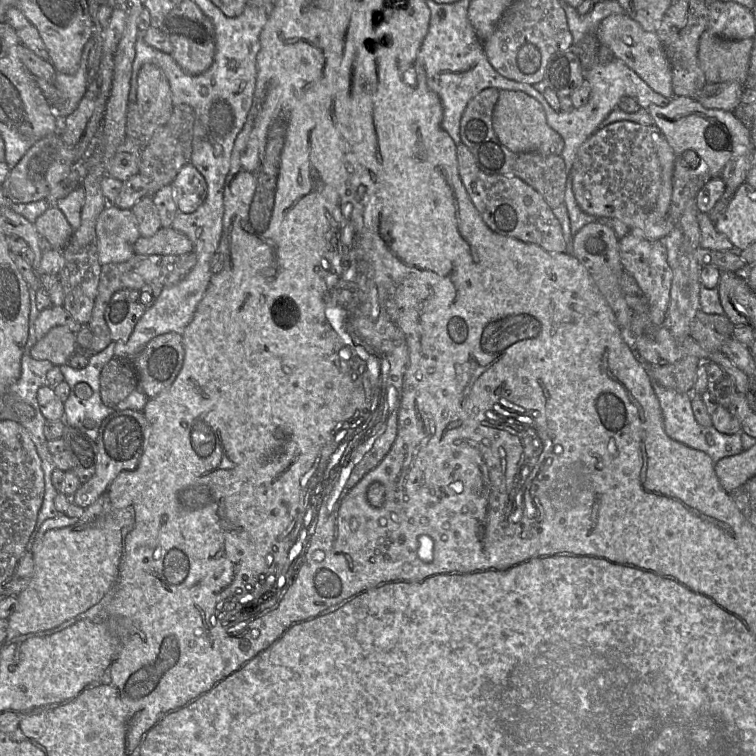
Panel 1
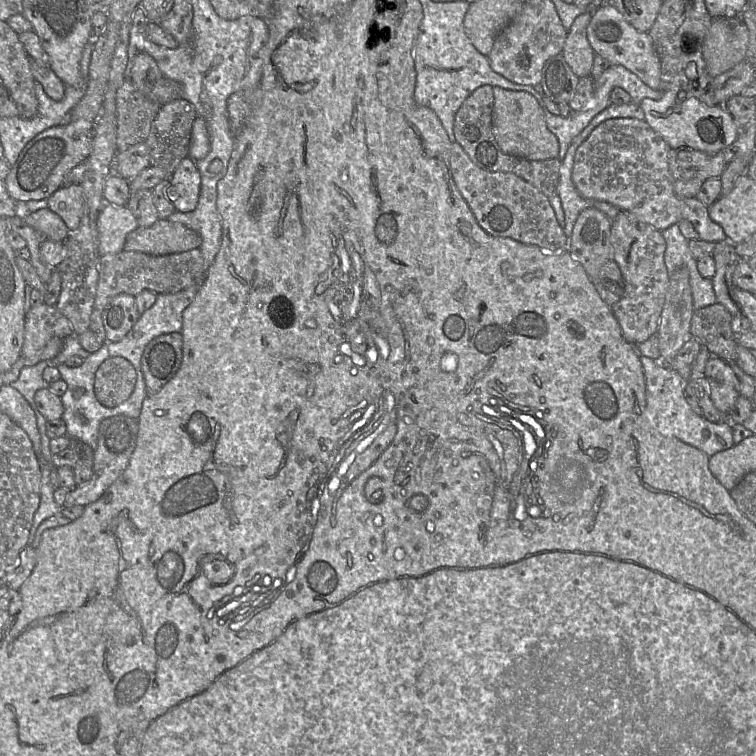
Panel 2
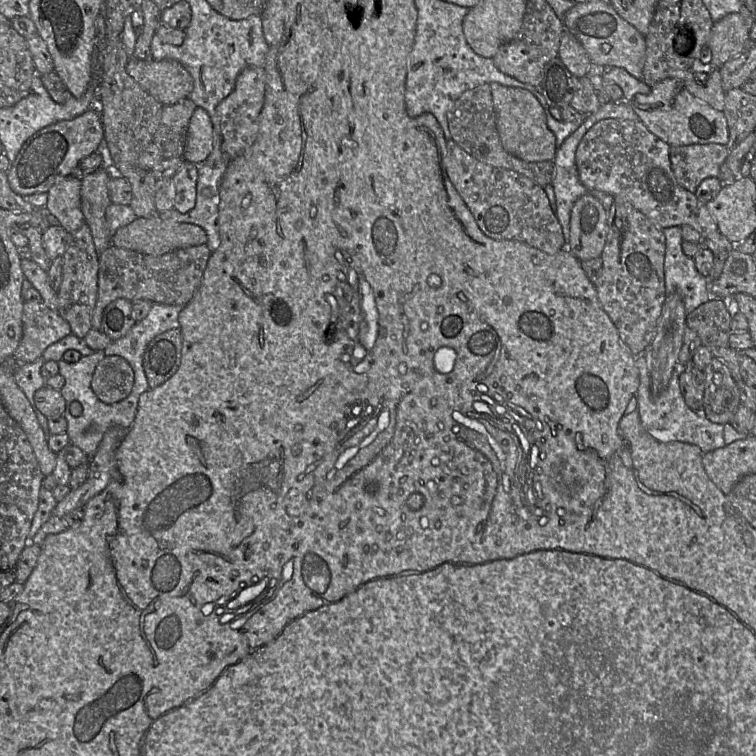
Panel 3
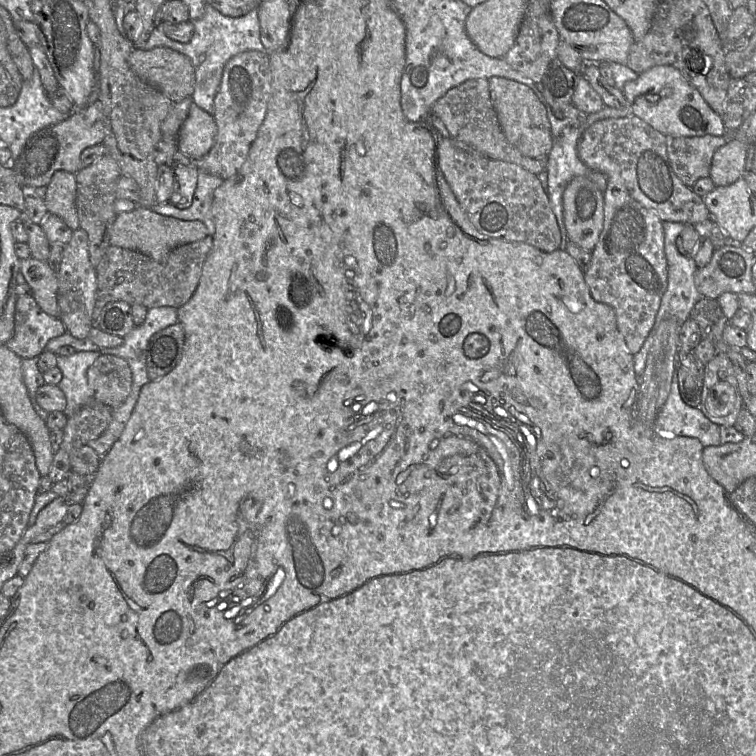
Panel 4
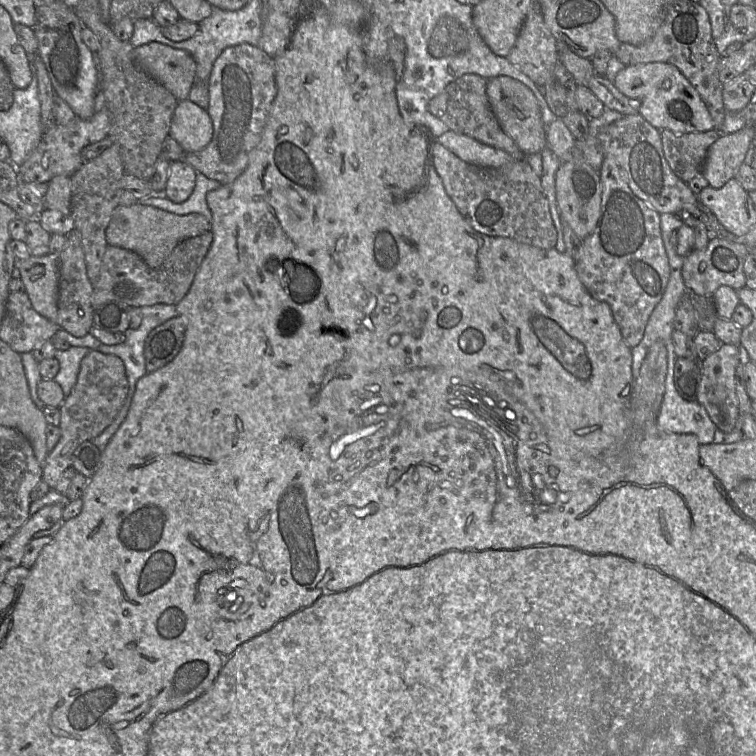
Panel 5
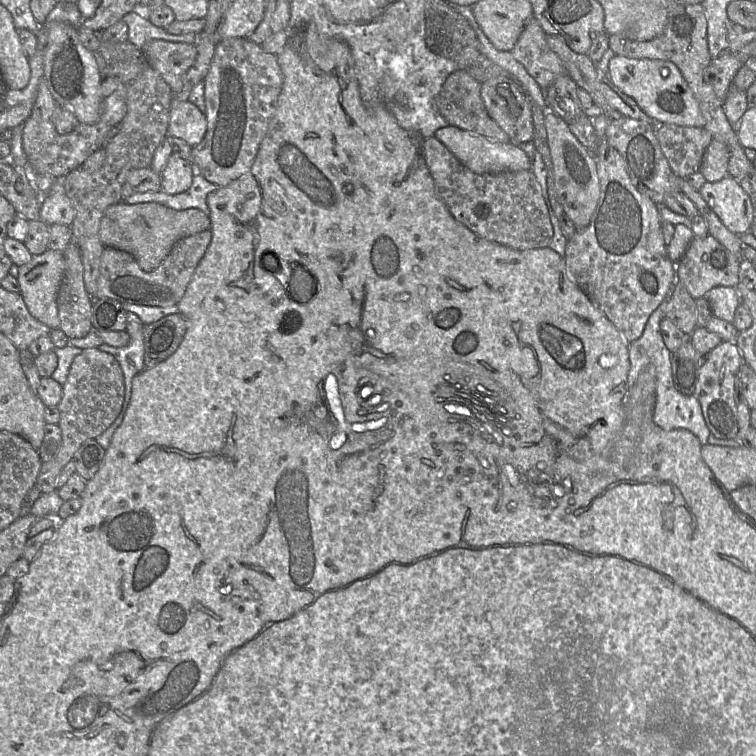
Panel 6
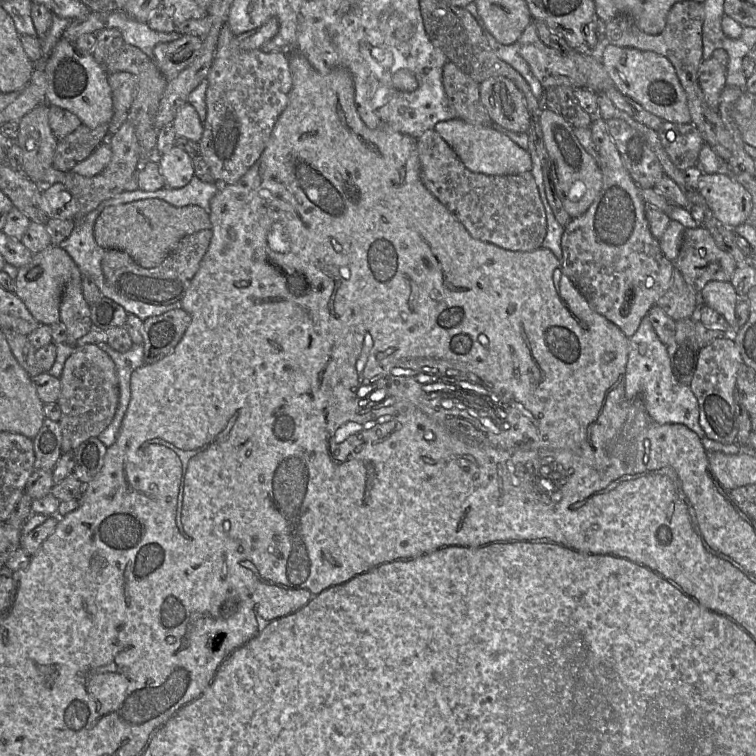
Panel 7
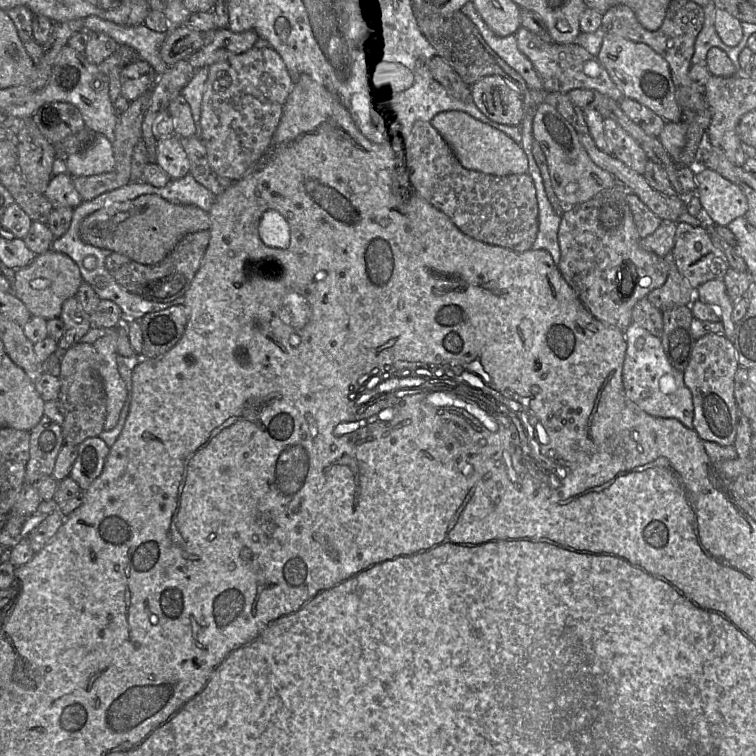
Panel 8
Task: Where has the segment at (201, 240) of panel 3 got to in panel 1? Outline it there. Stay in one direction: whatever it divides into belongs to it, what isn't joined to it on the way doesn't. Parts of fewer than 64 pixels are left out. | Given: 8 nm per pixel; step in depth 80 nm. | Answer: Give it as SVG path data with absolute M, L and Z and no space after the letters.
M162 227L151 237L140 236L134 251L140 255L182 255L193 252L193 243L173 227Z

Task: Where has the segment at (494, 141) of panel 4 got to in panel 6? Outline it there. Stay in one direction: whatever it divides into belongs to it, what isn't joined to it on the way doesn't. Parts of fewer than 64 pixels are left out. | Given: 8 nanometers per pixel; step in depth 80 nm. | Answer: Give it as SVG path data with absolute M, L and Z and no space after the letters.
M463 70L451 73L436 98L436 108L449 125L480 134L492 141L509 143L509 135L491 118L484 104L482 83Z

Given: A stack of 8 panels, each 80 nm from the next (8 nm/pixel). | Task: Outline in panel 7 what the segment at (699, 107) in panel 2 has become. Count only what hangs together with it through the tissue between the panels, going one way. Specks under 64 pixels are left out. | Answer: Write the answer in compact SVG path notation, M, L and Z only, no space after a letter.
M608 44L604 48L600 62L614 87L622 94L635 100L645 110L663 121L678 124L691 123L686 93L681 86L674 66L666 57L652 51Z

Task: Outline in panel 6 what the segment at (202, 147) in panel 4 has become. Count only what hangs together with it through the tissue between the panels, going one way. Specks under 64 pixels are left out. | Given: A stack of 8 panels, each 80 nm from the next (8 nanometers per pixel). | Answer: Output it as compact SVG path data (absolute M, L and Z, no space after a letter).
M188 100L172 102L168 137L183 139L193 148L203 140L206 131L206 114L197 106Z

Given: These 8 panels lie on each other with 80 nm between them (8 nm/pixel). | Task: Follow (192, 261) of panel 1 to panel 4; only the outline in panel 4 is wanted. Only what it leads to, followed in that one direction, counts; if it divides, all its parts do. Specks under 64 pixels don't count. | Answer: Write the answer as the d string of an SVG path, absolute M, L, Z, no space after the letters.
M207 235L202 240L173 249L162 261L130 249L109 246L96 267L97 293L92 313L93 326L97 325L100 313L110 302L124 301L129 305L142 305L146 308L184 305L196 290L203 264L213 244L213 237Z

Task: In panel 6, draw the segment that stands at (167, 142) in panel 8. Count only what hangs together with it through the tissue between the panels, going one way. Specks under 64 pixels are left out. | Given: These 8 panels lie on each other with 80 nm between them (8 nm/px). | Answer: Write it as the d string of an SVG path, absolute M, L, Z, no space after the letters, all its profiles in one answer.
M171 154L161 172L162 191L175 195L187 191L196 173L194 165L176 154Z

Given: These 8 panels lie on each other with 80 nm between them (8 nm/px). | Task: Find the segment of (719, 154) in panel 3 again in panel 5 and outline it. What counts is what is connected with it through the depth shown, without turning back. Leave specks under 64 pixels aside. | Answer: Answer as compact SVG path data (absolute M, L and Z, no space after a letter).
M660 130L664 156L674 174L685 183L702 175L708 148L723 134L719 130L676 133Z

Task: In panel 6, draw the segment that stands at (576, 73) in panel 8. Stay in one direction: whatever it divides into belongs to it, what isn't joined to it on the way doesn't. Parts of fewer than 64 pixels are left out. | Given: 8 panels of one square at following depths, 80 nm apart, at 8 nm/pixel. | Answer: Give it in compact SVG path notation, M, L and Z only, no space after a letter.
M533 17L512 50L514 57L542 88L566 73L560 58L549 47L546 36L539 21Z

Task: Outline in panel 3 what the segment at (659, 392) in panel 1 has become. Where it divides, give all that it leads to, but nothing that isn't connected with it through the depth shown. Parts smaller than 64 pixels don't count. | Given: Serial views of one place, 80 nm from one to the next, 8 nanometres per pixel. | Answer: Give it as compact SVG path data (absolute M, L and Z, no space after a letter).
M643 353L636 356L639 368L638 410L640 420L647 432L661 441L681 441L698 446L704 454L724 447L724 426L708 420L701 412L687 406L680 392L679 376L684 367L676 366L666 389L659 396L652 396L650 391L650 376Z

